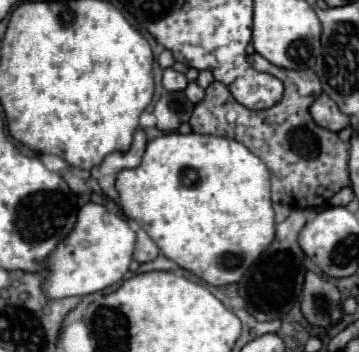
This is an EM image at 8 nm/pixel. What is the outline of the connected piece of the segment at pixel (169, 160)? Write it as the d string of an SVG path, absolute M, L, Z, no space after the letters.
M198 133L160 135L148 141L140 167L118 173L116 191L126 217L144 229L168 259L208 285L238 283L274 239L270 173L256 155L234 139Z

